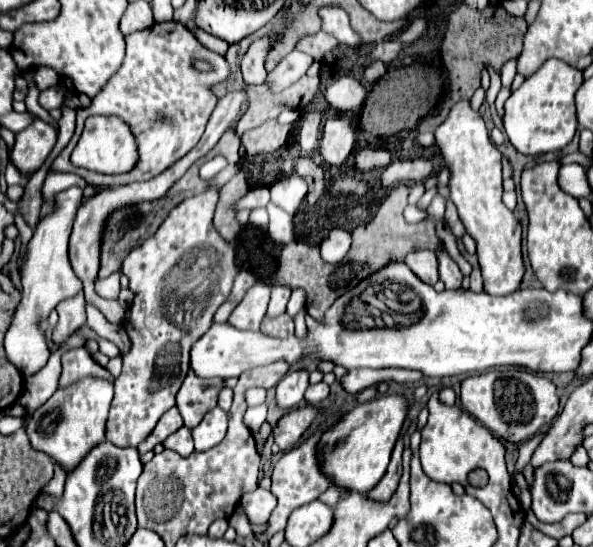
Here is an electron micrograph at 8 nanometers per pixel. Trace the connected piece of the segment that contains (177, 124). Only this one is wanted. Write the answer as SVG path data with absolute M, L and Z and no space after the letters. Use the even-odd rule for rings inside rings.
M154 23L144 31L126 35L126 57L122 67L108 79L104 89L86 109L78 109L76 131L68 147L58 159L54 159L52 169L70 171L80 175L88 183L106 185L110 189L120 185L130 185L136 181L148 181L168 169L172 163L182 159L202 137L206 123L216 107L216 95L212 87L230 77L230 65L224 55L206 49L182 23ZM194 59L206 59L214 65L210 73L198 73L192 67ZM90 115L120 115L132 129L138 141L140 163L132 173L124 175L92 175L88 169L78 169L70 163L70 153L84 129L84 121Z

